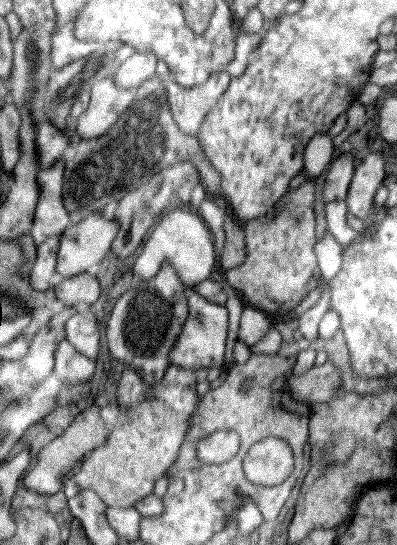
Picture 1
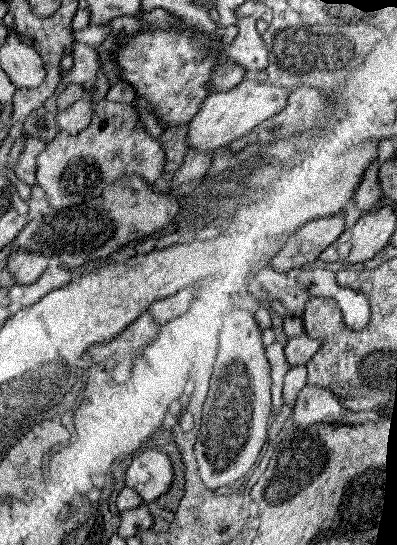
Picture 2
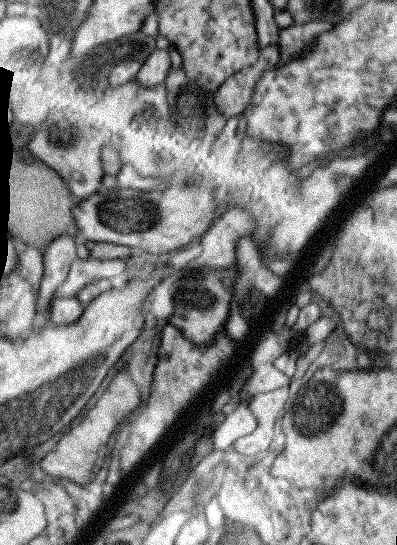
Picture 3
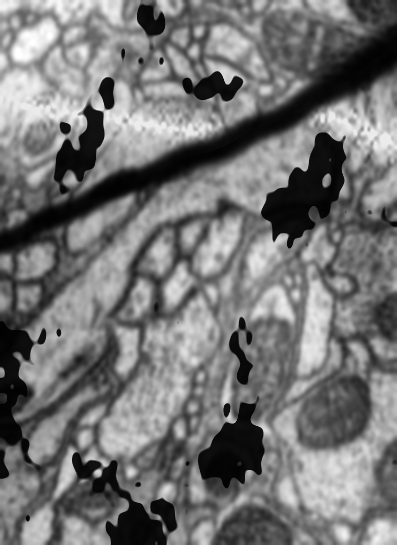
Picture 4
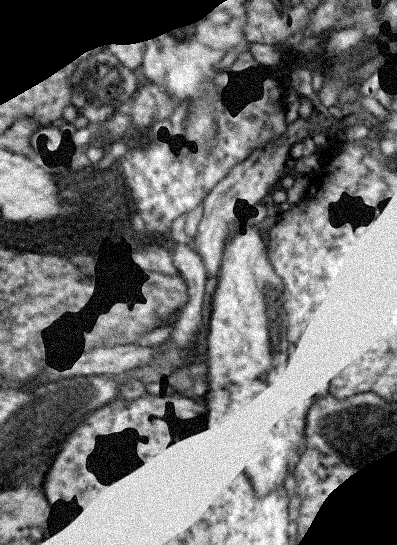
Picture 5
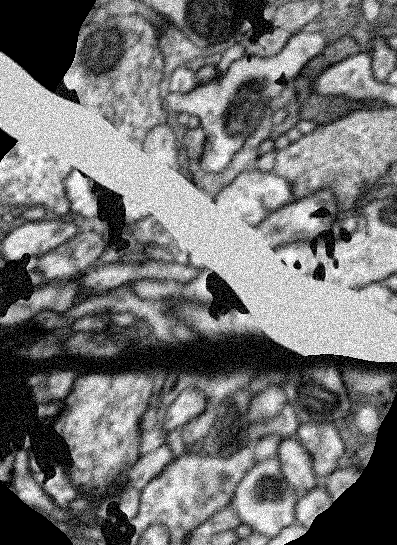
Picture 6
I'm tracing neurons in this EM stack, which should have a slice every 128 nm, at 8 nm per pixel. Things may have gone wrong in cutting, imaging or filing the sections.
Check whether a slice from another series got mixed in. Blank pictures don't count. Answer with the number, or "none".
5

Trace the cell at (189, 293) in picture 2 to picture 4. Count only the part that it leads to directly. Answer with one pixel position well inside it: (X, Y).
(159, 257)

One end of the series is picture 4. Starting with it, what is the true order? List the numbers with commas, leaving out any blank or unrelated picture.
4, 2, 6, 3, 1

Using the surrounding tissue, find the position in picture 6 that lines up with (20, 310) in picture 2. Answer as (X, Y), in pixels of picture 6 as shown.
(385, 291)

